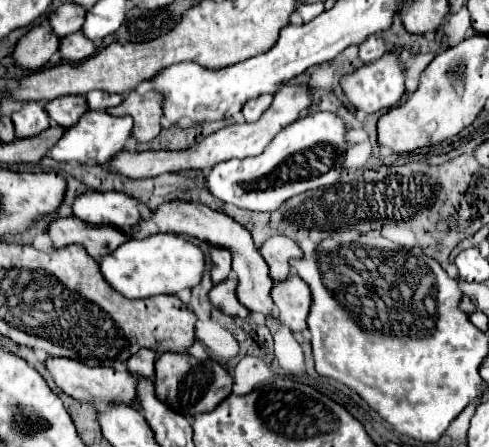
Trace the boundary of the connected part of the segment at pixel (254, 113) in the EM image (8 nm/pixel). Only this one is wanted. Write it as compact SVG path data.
M259 95L255 99L249 99L245 105L243 105L243 115L245 115L245 121L257 121L263 111L273 103L273 95Z

